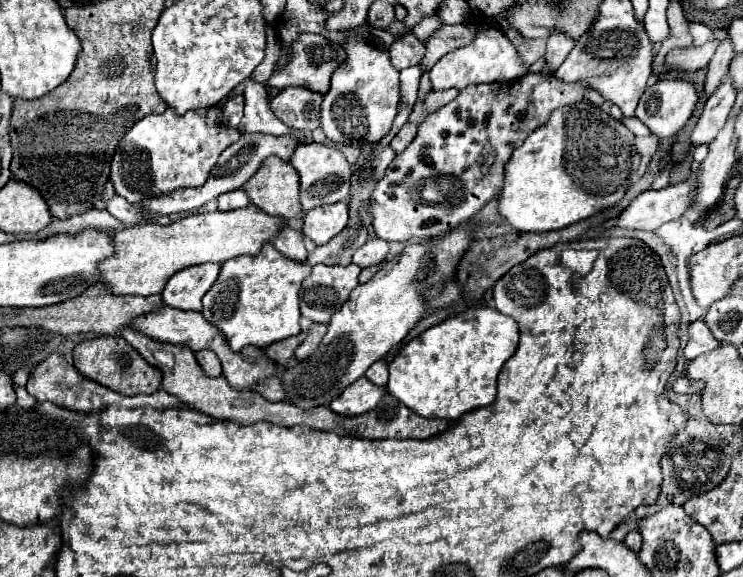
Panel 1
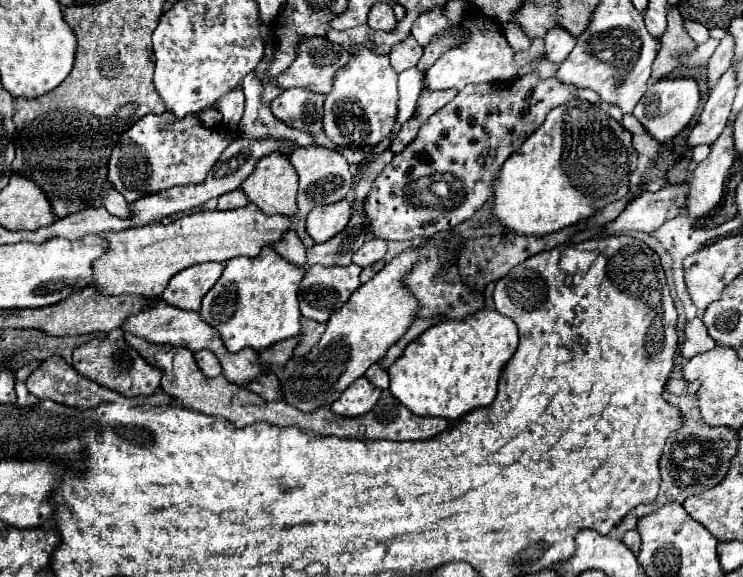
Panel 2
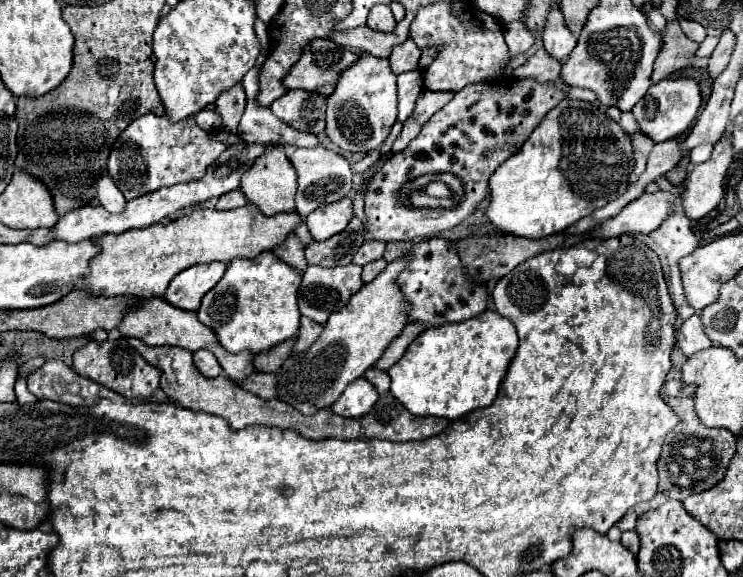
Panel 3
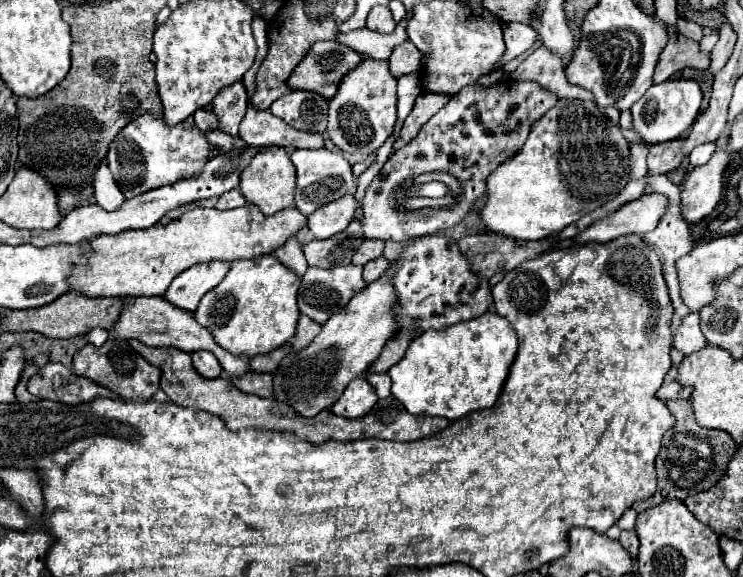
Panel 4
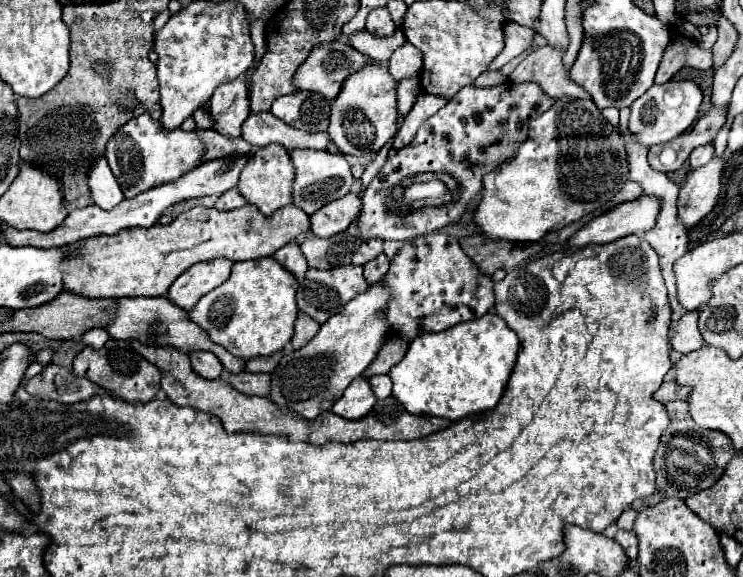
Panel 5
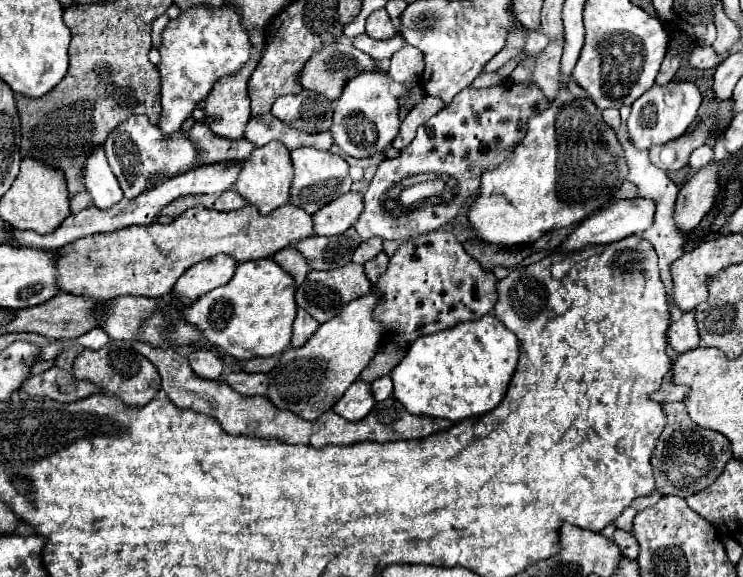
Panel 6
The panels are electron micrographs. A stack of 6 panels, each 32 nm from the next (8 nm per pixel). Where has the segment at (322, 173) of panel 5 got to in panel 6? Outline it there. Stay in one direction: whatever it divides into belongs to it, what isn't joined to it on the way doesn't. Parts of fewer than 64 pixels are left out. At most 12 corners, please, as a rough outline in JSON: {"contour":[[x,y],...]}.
{"contour":[[292,150],[292,204],[308,214],[350,190],[348,162]]}

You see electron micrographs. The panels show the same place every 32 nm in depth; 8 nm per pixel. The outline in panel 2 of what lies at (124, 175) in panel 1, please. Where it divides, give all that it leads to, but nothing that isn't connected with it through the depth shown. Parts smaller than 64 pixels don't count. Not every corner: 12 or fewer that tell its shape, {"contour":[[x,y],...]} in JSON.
{"contour":[[146,114],[108,180],[128,202],[202,184],[234,130]]}

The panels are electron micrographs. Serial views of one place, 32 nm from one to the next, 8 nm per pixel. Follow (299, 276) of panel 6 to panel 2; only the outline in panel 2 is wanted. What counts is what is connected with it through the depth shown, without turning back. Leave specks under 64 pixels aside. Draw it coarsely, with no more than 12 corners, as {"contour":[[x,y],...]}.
{"contour":[[286,230],[274,250],[288,262],[306,266],[306,248],[296,230]]}

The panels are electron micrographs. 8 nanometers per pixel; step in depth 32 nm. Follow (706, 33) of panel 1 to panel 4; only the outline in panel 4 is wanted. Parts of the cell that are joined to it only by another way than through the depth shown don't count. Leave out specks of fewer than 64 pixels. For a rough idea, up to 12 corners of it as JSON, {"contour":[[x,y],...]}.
{"contour":[[678,18],[676,26],[686,38],[700,42],[704,38],[702,26]]}

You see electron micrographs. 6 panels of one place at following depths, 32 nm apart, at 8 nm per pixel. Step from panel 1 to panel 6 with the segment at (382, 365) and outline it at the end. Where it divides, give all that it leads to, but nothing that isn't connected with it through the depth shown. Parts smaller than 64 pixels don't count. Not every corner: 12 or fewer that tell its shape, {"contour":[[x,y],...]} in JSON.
{"contour":[[390,376],[376,378],[372,382],[374,398],[386,400],[392,394]]}

